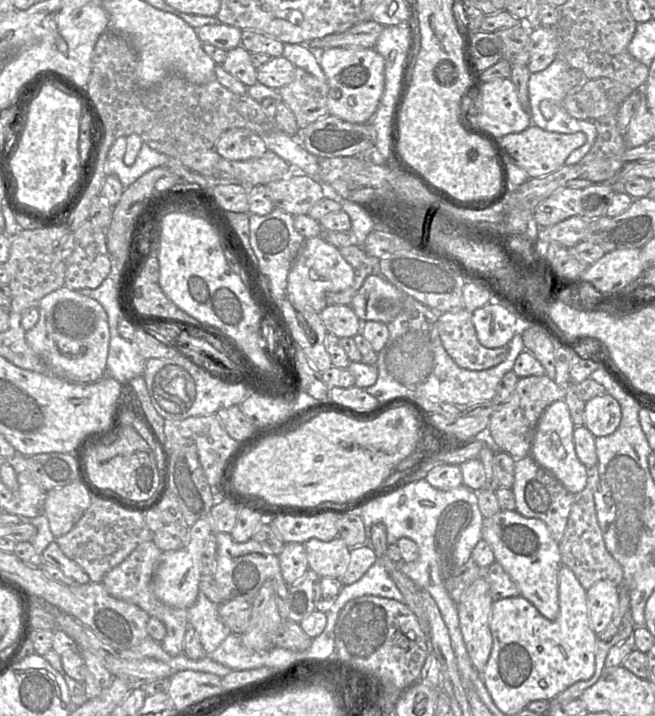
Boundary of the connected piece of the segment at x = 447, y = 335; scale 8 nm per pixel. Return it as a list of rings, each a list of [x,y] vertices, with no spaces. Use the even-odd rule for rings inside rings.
[[[455,308],[437,312],[441,344],[460,366],[469,370],[486,370],[504,360],[507,348],[487,348],[479,343],[470,311]]]

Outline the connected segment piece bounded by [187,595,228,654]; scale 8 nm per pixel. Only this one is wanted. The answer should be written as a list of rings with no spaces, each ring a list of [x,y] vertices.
[[[204,595],[187,609],[187,621],[191,632],[198,635],[210,654],[228,635],[220,620],[219,606]]]

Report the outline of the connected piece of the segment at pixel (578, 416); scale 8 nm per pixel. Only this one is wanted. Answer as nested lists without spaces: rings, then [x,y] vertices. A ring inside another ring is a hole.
[[[591,378],[571,385],[568,391],[566,391],[564,401],[569,408],[575,426],[584,426],[586,402],[596,396],[602,396],[606,393],[605,387]]]

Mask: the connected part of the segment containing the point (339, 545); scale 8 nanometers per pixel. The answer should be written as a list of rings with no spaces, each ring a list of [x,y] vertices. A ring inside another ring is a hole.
[[[341,539],[309,540],[305,548],[310,570],[331,579],[341,579],[353,549]]]

